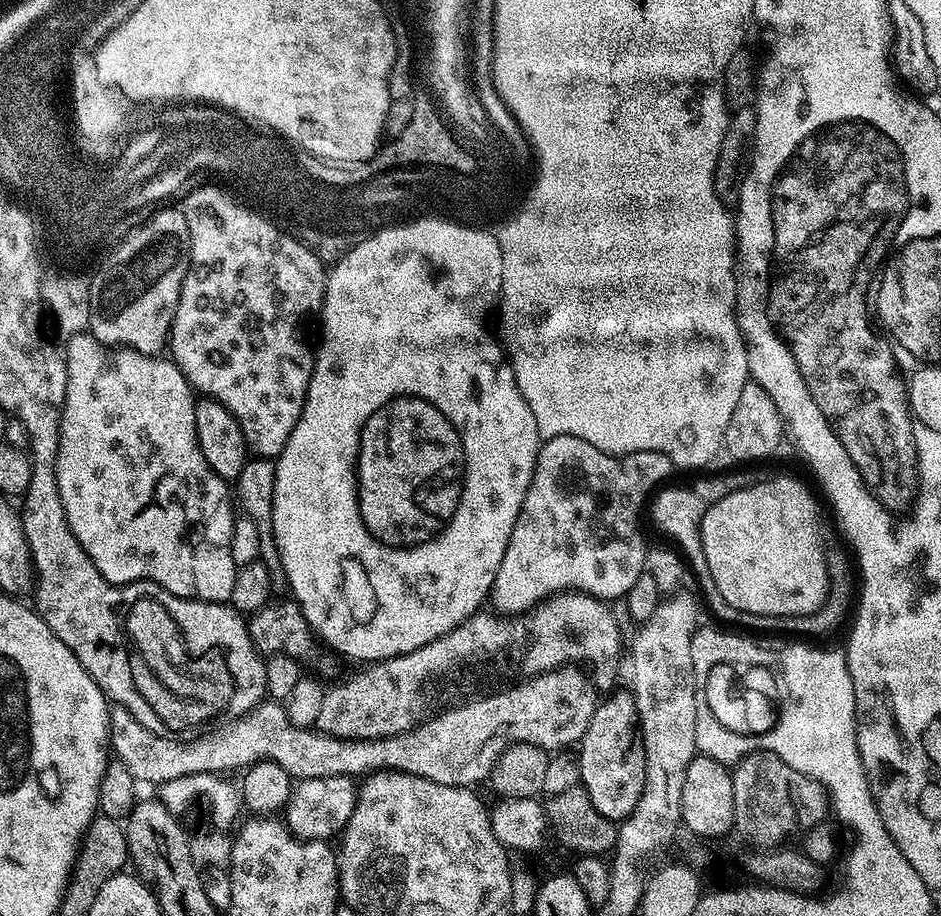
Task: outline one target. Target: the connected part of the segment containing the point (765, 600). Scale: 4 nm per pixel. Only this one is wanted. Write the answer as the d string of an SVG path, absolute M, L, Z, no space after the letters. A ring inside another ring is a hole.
M776 476L773 480L757 479L750 486L742 490L734 490L726 494L726 498L711 504L700 523L700 548L706 554L706 566L710 566L710 574L714 578L714 586L718 586L718 594L722 594L722 598L726 598L730 606L743 612L759 616L805 616L811 612L817 612L824 599L828 597L830 561L826 555L826 544L820 541L820 520L816 517L816 500L808 493L807 486L792 476Z

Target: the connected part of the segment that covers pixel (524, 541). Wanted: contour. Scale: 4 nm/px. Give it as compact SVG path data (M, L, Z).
M547 437L540 445L530 490L526 490L518 522L514 522L506 554L502 554L502 566L498 566L498 574L492 583L491 607L497 613L518 616L556 592L586 592L605 602L619 601L627 596L630 586L634 586L646 570L646 543L640 533L640 507L643 504L645 507L650 493L663 485L671 472L674 472L672 459L661 452L605 456L598 446L582 442L582 438Z

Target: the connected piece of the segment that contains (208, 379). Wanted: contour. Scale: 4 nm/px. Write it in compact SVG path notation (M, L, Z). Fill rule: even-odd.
M203 186L193 188L182 200L182 211L188 229L190 230L190 267L188 277L184 279L180 301L176 307L176 317L172 323L172 334L170 337L171 359L180 367L180 372L193 389L201 397L209 400L217 400L222 406L226 406L240 426L244 440L248 444L249 453L260 458L276 458L283 452L294 426L301 423L305 415L304 403L308 393L308 383L312 377L312 366L314 363L314 352L308 349L308 340L304 337L304 327L308 324L308 319L312 315L319 313L324 306L324 282L326 279L326 264L319 259L304 243L300 243L295 237L289 235L287 231L275 228L268 220L263 220L256 212L251 212L244 204L239 204L232 196L227 196L223 192L225 189L220 186L210 188Z

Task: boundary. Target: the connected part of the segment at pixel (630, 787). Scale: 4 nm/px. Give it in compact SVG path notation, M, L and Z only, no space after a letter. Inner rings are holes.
M613 691L597 703L590 726L578 742L580 784L587 790L590 802L594 802L594 810L613 822L625 820L631 814L646 786L646 754L639 729L636 697L631 691L620 691Z

